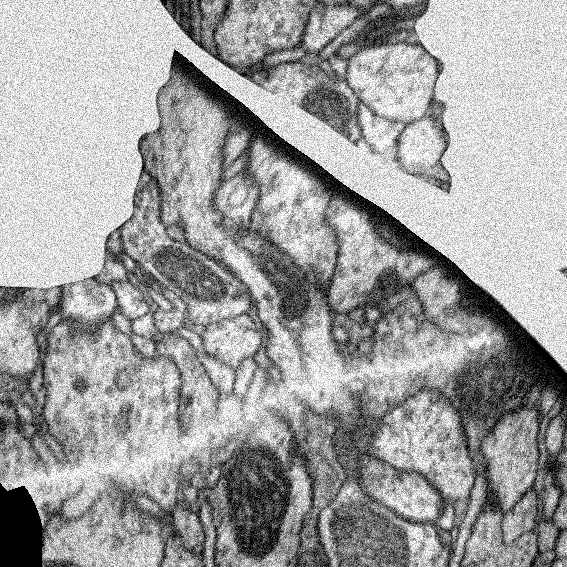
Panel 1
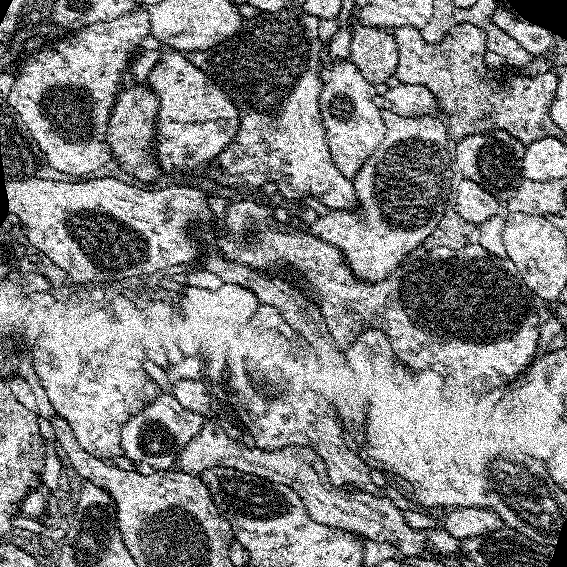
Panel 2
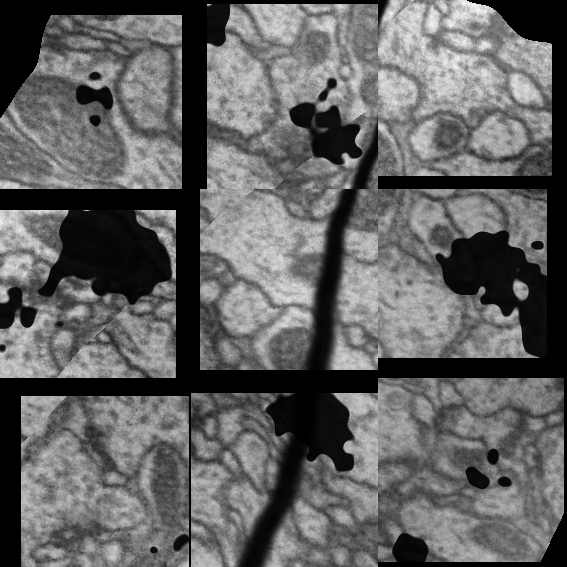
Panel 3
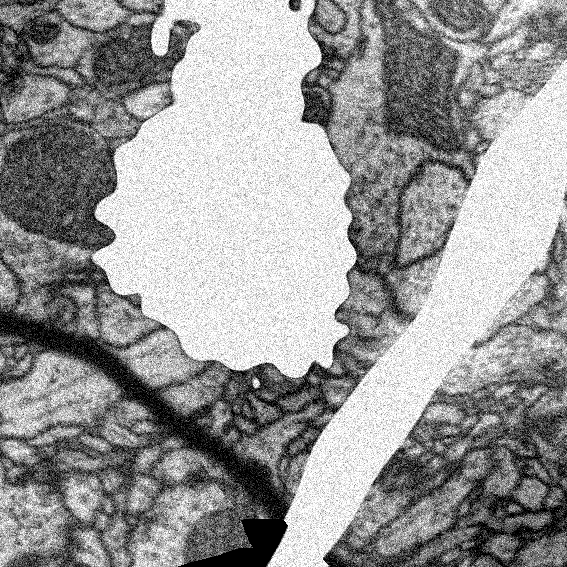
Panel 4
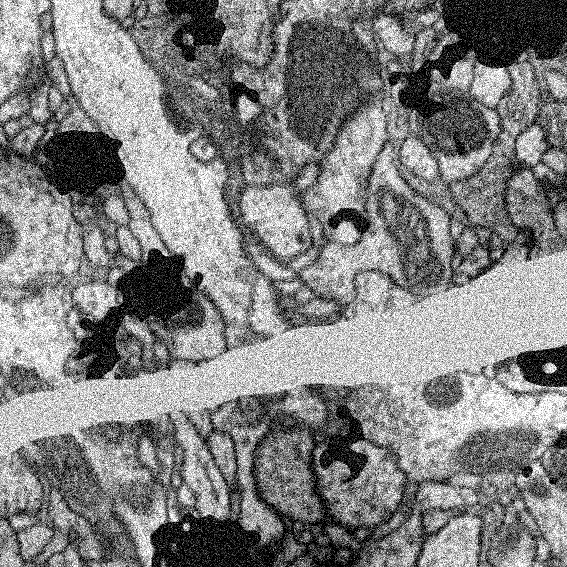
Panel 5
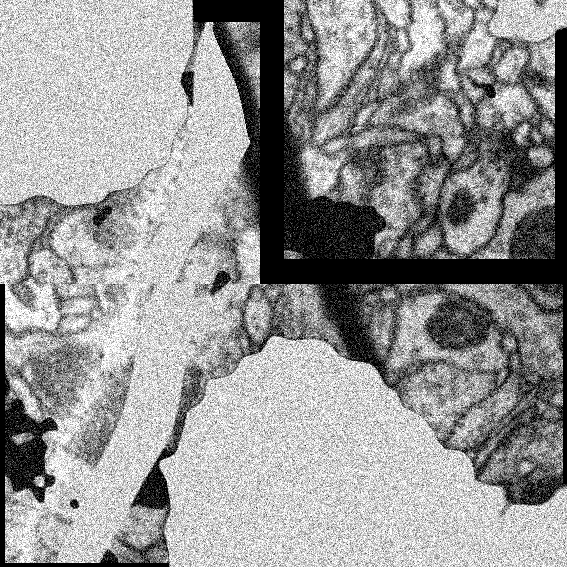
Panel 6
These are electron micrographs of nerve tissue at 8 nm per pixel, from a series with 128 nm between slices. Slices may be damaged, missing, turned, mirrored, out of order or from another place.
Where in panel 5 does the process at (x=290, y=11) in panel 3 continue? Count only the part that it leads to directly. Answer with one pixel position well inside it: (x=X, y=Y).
(x=454, y=554)

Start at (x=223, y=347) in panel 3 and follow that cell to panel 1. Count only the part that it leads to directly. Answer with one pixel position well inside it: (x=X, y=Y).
(x=167, y=322)

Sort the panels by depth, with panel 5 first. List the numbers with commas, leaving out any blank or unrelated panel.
5, 4, 6, 2, 1, 3

